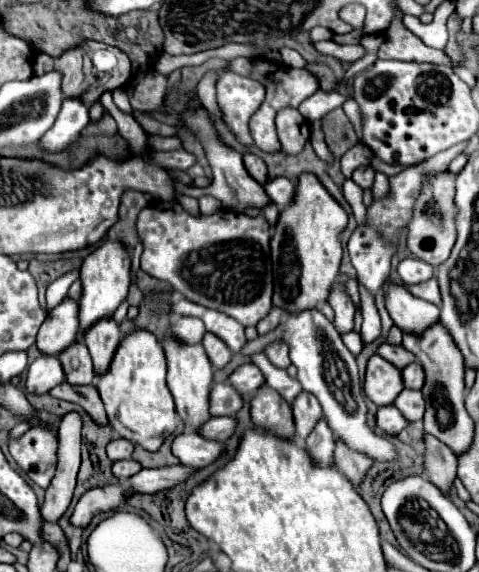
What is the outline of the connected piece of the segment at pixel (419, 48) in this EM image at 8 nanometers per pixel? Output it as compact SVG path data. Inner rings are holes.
M394 17L388 33L388 41L384 41L378 47L376 57L378 59L398 59L398 61L432 61L432 63L440 63L440 61L450 61L450 57L440 51L440 49L432 49L426 47L416 35L412 35L404 25L402 25L402 17Z

